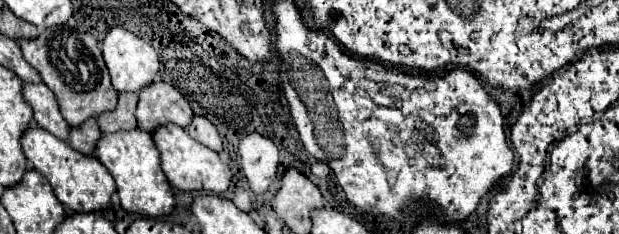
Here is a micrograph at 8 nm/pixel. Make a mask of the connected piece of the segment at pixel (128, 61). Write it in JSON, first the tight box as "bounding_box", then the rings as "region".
{"bounding_box":[101,26,159,92],"region":[[[113,26],[107,32],[107,36],[101,40],[101,52],[117,92],[139,92],[141,88],[145,88],[155,80],[155,74],[159,70],[157,52],[151,48],[149,42],[141,40],[139,36],[129,32],[125,26]]]}

